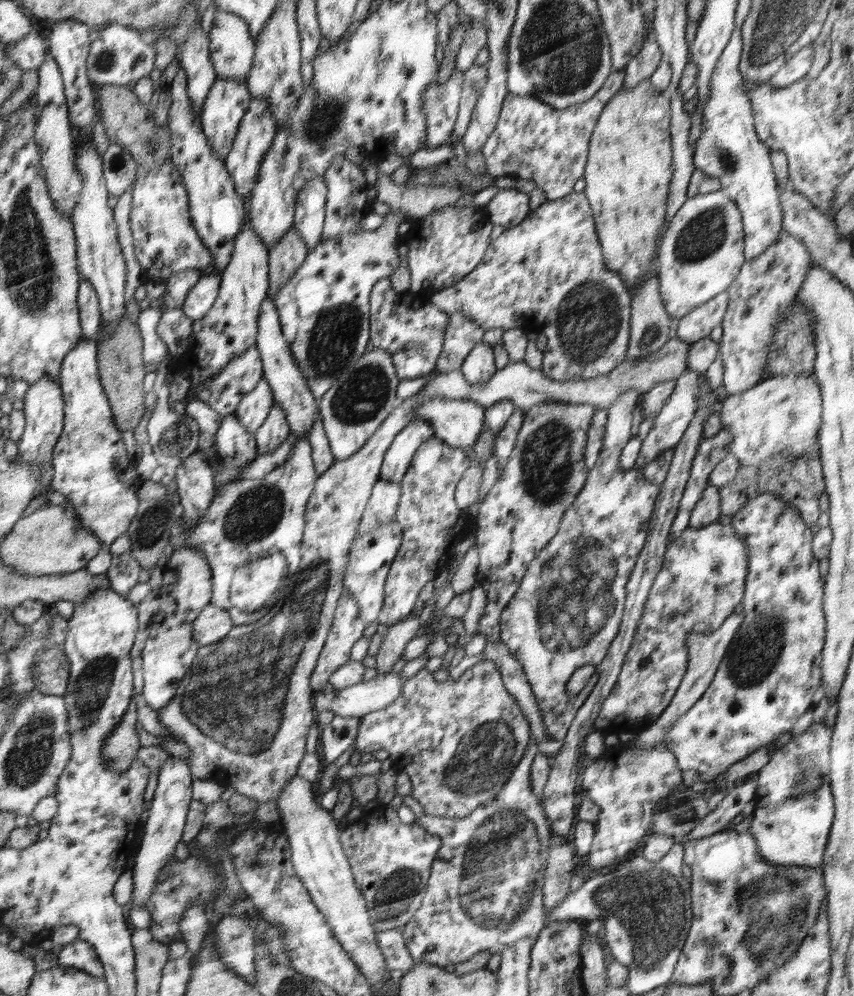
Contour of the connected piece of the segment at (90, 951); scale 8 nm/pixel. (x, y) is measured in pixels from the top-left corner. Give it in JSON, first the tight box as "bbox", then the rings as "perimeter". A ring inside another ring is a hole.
{"bbox":[57,938,105,978],"perimeter":[[[79,938],[64,945],[61,953],[57,954],[57,964],[89,971],[90,974],[98,975],[98,978],[105,976],[105,967],[102,966],[97,951],[89,942]]]}

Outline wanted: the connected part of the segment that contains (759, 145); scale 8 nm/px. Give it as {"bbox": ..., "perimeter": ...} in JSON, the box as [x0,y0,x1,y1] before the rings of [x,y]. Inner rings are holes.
{"bbox":[693,27,783,260],"perimeter":[[[735,27],[731,34],[726,48],[722,51],[714,72],[710,79],[710,96],[706,100],[706,105],[702,107],[702,135],[696,141],[694,147],[693,164],[702,173],[718,178],[720,188],[737,204],[742,214],[744,233],[744,257],[745,260],[752,260],[760,257],[762,252],[778,241],[780,231],[783,230],[783,214],[779,201],[776,176],[771,166],[770,147],[763,144],[756,135],[754,126],[754,111],[750,103],[749,94],[743,86],[744,78],[739,71],[741,52],[743,51],[743,40],[741,30]]]}

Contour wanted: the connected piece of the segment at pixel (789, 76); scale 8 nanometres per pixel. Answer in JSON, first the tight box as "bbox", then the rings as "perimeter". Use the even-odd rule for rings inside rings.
{"bbox":[768,44,814,88],"perimeter":[[[812,44],[806,45],[796,51],[781,67],[778,72],[770,77],[768,82],[774,88],[784,88],[793,82],[807,76],[813,61],[814,47]]]}

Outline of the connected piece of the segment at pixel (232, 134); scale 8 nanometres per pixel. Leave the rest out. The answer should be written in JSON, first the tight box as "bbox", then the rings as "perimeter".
{"bbox":[200,78,252,160],"perimeter":[[[218,78],[214,81],[213,88],[210,89],[209,96],[206,97],[205,105],[202,106],[200,123],[204,127],[204,134],[209,138],[211,148],[221,160],[225,160],[230,150],[233,149],[234,138],[237,137],[241,122],[248,113],[251,104],[252,94],[246,80]]]}

